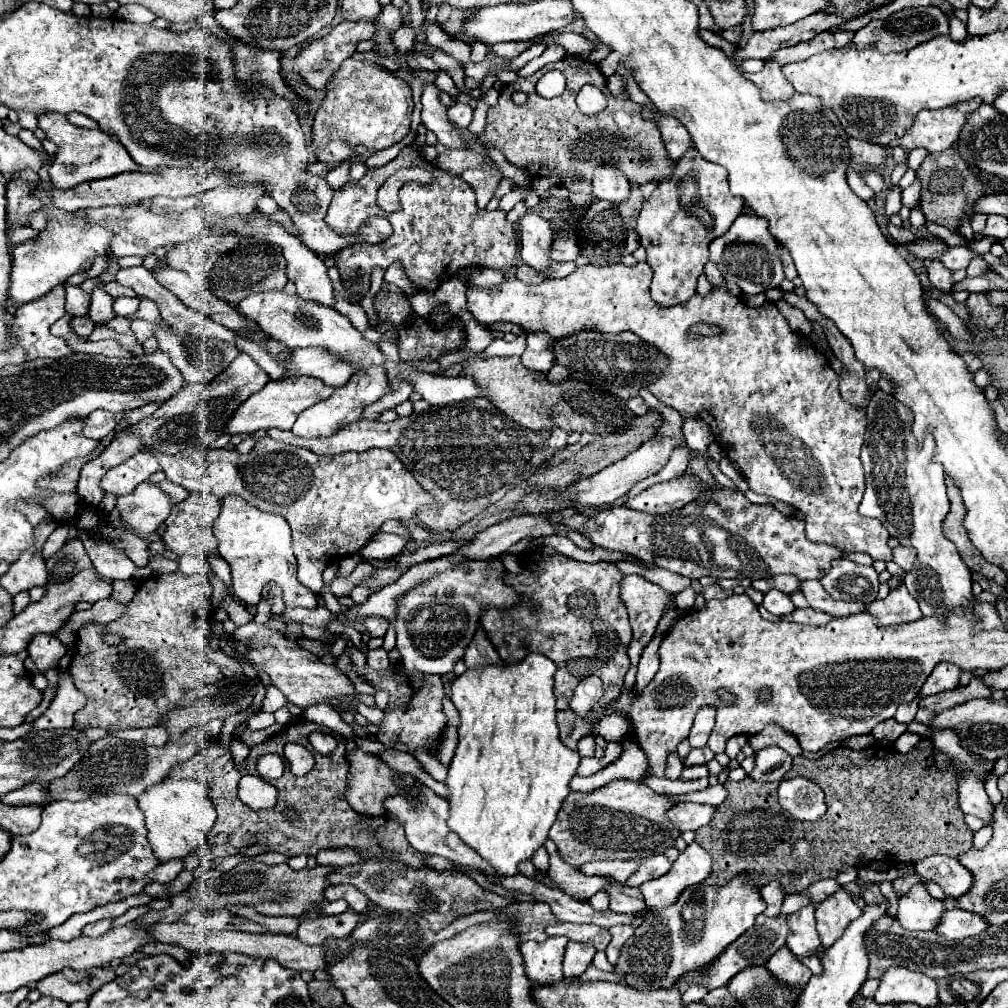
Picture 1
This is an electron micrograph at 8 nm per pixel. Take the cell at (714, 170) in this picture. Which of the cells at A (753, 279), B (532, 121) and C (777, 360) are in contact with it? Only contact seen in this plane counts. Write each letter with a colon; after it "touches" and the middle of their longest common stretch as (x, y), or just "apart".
A: touches (723, 233)
B: touches (670, 174)
C: touches (655, 300)

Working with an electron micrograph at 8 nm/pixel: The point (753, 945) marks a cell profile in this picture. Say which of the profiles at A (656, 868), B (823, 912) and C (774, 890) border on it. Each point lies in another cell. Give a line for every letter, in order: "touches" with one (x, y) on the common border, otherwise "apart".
A: apart
B: apart
C: touches (770, 916)

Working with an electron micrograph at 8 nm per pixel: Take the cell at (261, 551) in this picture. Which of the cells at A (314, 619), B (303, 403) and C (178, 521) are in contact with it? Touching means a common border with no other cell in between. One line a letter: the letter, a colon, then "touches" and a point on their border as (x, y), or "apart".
A: touches (304, 607)
B: apart
C: touches (219, 511)

